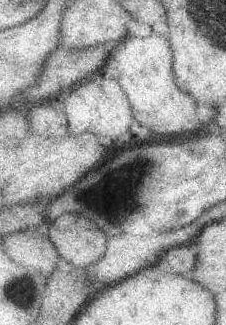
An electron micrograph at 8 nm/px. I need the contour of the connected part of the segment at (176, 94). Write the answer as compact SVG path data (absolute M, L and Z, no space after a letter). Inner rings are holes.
M154 33L147 39L141 37L128 37L125 45L113 50L113 55L109 63L115 69L121 71L121 83L125 91L131 97L131 103L137 113L137 119L143 125L149 125L153 131L161 135L185 135L185 133L197 133L203 129L203 123L197 115L197 101L191 93L185 93L179 83L177 83L177 73L175 73L175 57L173 57L172 41Z

